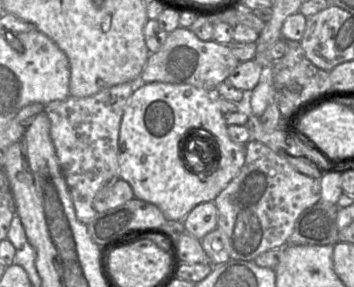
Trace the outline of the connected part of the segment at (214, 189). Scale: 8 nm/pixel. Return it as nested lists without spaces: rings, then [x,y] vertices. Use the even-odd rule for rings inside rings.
[[[136,82],[136,90],[130,98],[122,118],[119,134],[119,177],[130,184],[135,198],[154,204],[168,221],[182,221],[197,205],[214,201],[240,172],[246,158],[246,144],[235,143],[228,135],[225,116],[214,104],[213,94],[189,84],[171,84],[154,82],[142,84]],[[197,135],[200,148],[206,148],[211,156],[205,166],[208,177],[191,174],[184,161],[184,144]]]

